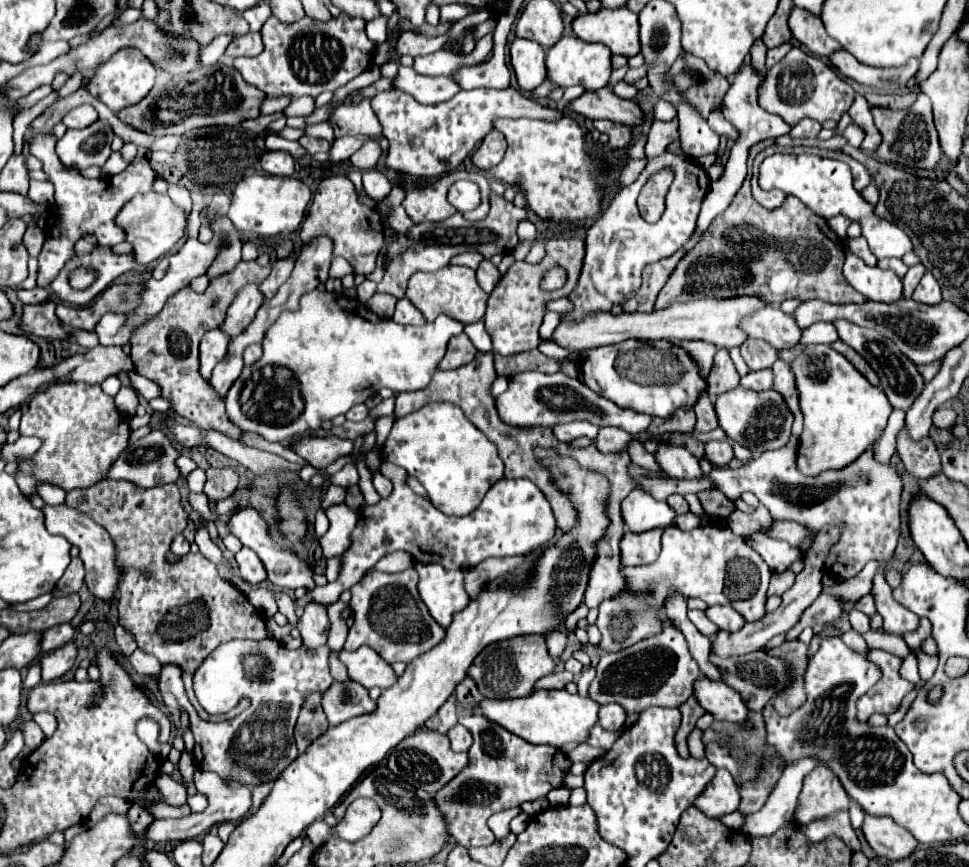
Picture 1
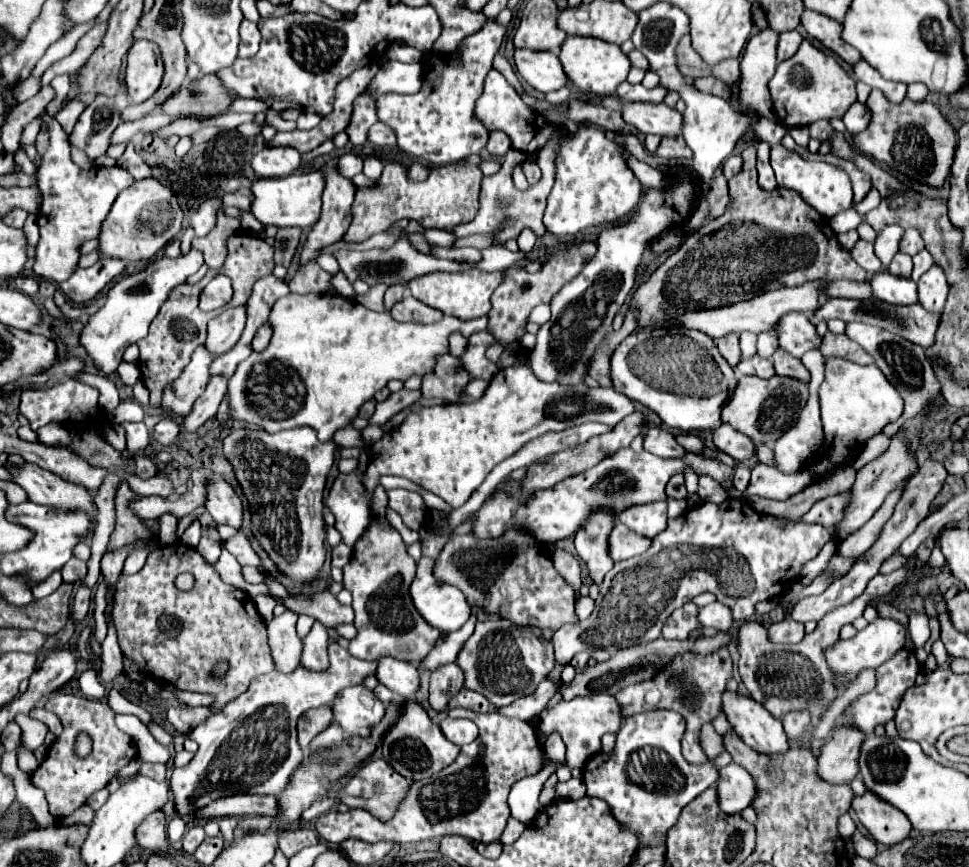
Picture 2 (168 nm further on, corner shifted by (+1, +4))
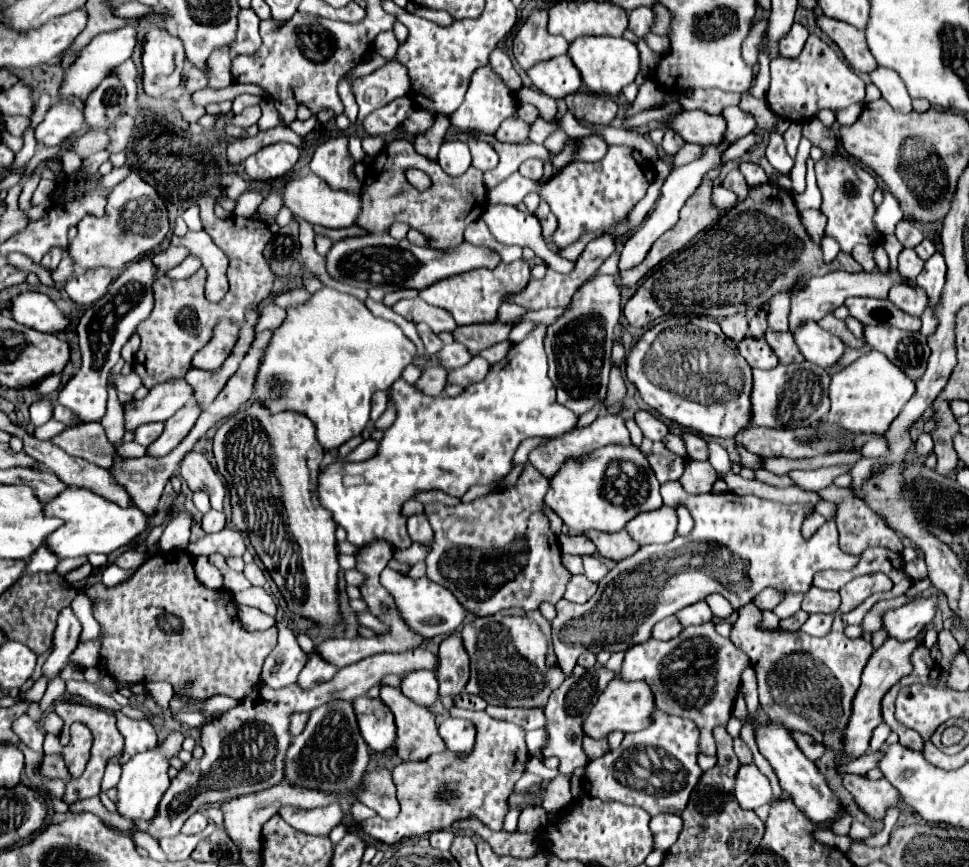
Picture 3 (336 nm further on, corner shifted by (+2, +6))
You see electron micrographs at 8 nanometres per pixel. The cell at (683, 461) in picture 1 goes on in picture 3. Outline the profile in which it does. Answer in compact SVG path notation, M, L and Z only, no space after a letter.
M638 410L634 420L644 432L644 436L650 440L662 440L668 434L668 426L662 420L658 420L654 414L650 414L648 410Z

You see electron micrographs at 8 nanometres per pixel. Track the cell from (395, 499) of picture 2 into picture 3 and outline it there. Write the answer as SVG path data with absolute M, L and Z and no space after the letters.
M414 514L408 518L408 532L410 532L410 538L414 542L420 542L424 546L432 544L434 542L434 532L432 532L432 526L426 518L426 514Z

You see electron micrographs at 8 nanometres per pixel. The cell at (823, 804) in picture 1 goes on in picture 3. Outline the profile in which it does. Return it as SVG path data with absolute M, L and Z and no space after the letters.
M920 632L916 638L912 640L886 640L878 650L874 650L874 654L870 656L864 672L862 672L862 684L856 692L854 704L852 704L852 718L848 722L848 728L844 730L844 750L846 750L846 758L858 758L862 756L868 748L870 748L870 738L872 738L872 730L882 722L880 716L880 700L884 698L884 694L888 692L890 686L894 686L896 682L900 682L904 676L908 676L912 672L912 662L910 656L916 650L916 646L924 640L926 632Z

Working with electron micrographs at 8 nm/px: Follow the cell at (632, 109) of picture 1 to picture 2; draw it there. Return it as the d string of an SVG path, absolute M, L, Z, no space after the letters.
M621 100L621 116L627 124L633 124L643 134L659 134L659 136L679 136L683 118L675 108L667 104L653 102L627 102Z

